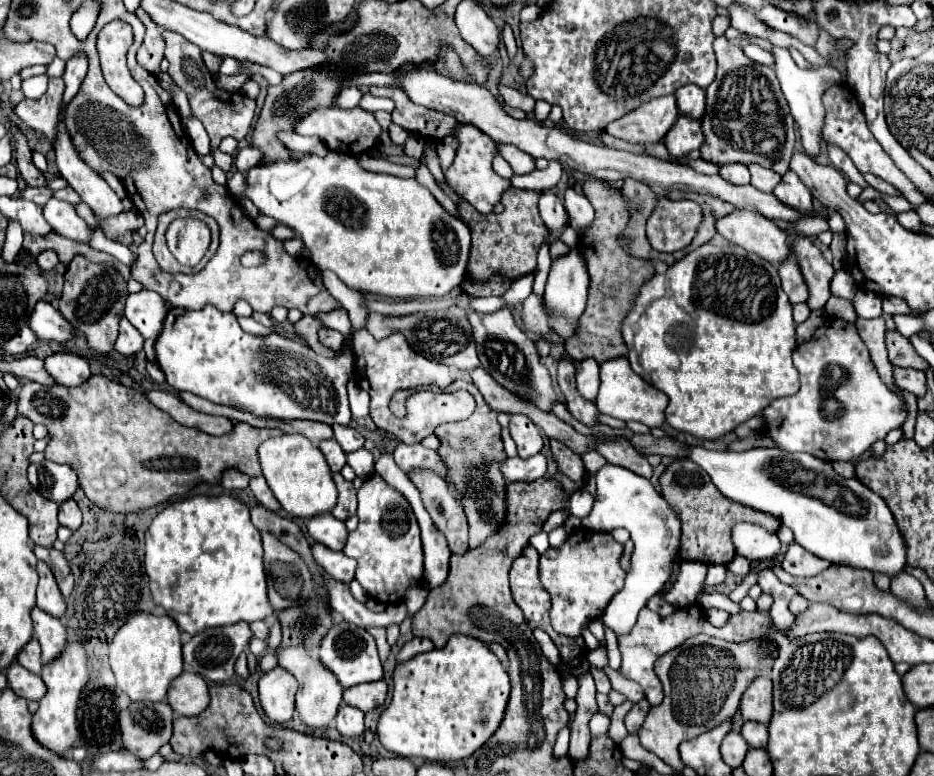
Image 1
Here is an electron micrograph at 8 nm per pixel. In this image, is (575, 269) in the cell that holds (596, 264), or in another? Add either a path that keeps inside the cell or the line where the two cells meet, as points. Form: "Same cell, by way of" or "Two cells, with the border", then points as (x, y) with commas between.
Two cells, with the border (575, 336), (578, 334), (580, 319), (587, 307), (590, 286), (587, 265), (578, 247)

